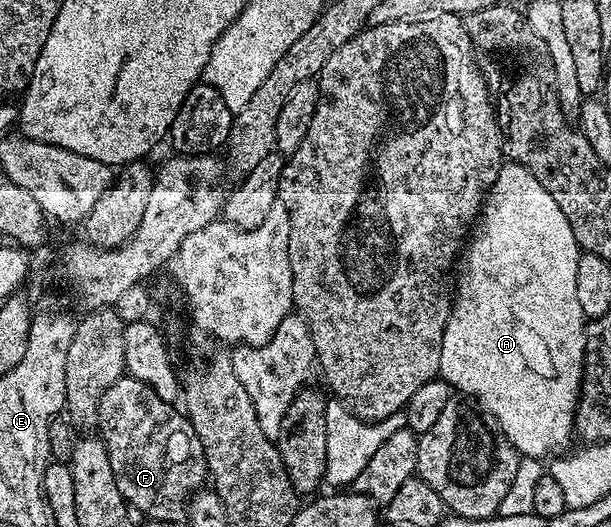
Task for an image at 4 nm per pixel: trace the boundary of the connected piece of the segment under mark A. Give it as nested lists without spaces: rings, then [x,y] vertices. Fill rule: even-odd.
[[[504,163],[493,182],[491,191],[485,197],[485,203],[473,225],[473,235],[462,253],[461,263],[457,268],[459,285],[456,283],[453,288],[451,317],[447,320],[441,342],[439,376],[446,384],[451,385],[456,393],[474,401],[494,421],[498,431],[502,432],[503,437],[515,447],[516,452],[530,454],[535,458],[551,458],[556,454],[566,453],[570,449],[567,447],[571,444],[571,436],[573,440],[575,405],[579,403],[579,389],[583,387],[583,356],[587,352],[585,317],[580,304],[577,303],[577,262],[580,255],[581,249],[577,238],[573,238],[569,218],[565,218],[557,202],[553,202],[553,194],[549,194],[549,190],[545,190],[545,186],[541,186],[541,182],[537,182],[537,178],[533,178],[531,172],[524,172],[520,164]]]

